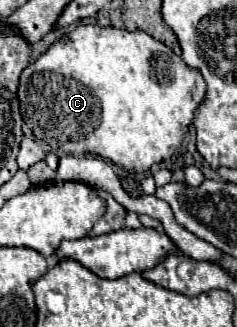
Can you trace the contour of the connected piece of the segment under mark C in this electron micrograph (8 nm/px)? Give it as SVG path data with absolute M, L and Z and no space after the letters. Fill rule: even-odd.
M78 25L74 31L70 31L62 39L54 41L34 63L30 63L22 71L18 99L20 99L20 111L22 111L24 123L34 133L34 137L44 141L46 145L50 145L50 147L56 145L62 151L72 153L72 155L74 153L92 153L92 155L98 155L102 159L112 161L114 165L126 169L128 173L142 173L142 171L148 171L154 163L170 159L178 151L178 147L184 139L184 133L188 131L188 125L194 121L194 111L196 111L198 103L204 99L204 91L206 91L206 83L204 83L204 77L200 75L200 71L188 67L174 51L170 51L162 41L156 41L148 33L116 29L116 27L100 27L100 25Z

